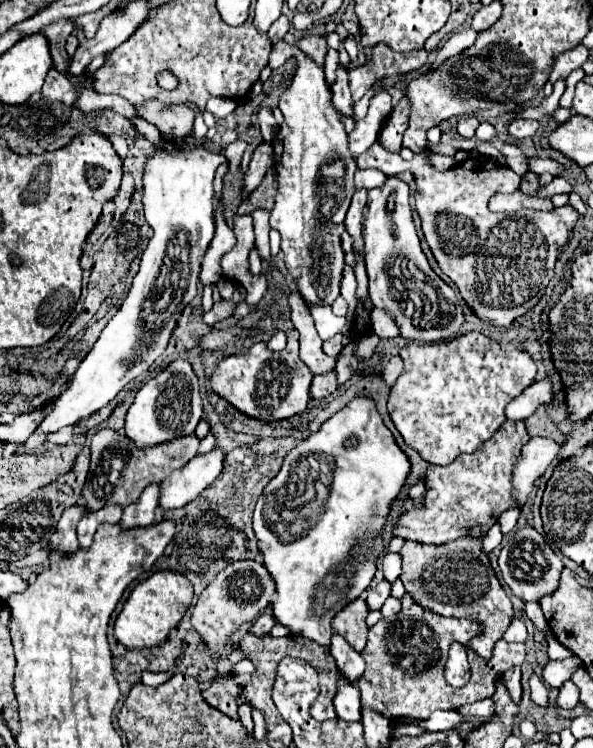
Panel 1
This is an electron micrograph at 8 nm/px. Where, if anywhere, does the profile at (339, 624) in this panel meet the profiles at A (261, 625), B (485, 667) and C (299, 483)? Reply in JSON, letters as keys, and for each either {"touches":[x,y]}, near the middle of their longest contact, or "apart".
{"A":"apart","B":{"touches":[366,640]},"C":{"touches":[340,610]}}

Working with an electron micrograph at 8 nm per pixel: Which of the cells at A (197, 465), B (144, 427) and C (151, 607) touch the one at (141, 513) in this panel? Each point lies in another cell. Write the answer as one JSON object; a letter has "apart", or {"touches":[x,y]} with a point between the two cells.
{"A":{"touches":[157,495]},"B":"apart","C":"apart"}

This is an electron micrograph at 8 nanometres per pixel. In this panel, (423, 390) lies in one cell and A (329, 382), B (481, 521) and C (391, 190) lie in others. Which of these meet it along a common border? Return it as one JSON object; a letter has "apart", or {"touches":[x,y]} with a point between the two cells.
{"A":"apart","B":{"touches":[469,452]},"C":{"touches":[435,341]}}

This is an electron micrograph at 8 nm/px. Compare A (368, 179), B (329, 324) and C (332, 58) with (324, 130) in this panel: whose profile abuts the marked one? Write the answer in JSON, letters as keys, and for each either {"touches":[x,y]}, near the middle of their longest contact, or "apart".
{"A":{"touches":[353,179]},"B":{"touches":[319,305]},"C":{"touches":[325,75]}}

